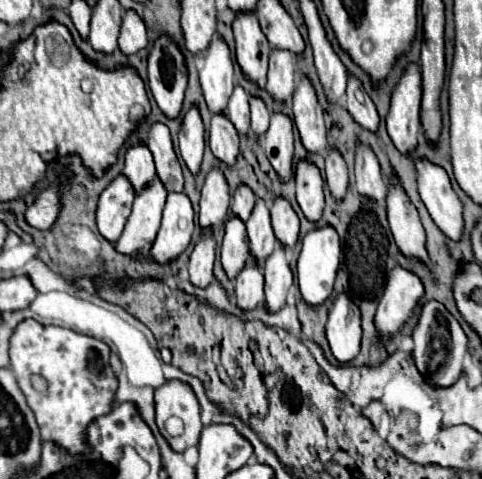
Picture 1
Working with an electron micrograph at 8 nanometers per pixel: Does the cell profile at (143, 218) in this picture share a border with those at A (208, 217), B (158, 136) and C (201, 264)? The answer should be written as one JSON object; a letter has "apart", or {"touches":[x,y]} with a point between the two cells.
{"A":"apart","B":{"touches":[163,183]},"C":"apart"}

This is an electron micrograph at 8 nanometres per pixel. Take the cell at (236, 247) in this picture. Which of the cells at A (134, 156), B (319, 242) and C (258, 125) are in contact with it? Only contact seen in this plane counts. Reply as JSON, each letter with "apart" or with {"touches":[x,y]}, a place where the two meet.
{"A":"apart","B":"apart","C":"apart"}

